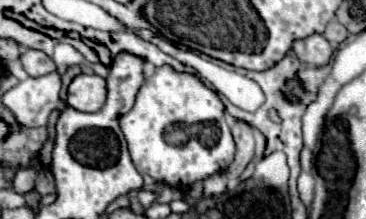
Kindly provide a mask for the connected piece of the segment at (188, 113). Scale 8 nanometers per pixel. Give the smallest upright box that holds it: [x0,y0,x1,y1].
[120,66,234,192]

